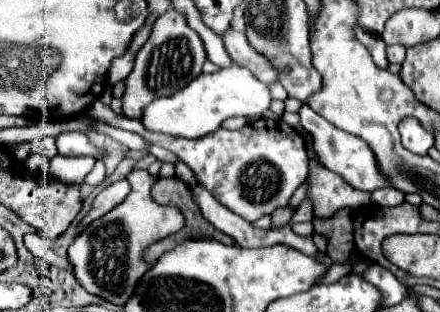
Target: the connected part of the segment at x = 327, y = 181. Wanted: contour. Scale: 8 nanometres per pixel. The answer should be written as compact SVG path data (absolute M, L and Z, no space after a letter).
M301 124L297 126L297 130L301 136L305 136L307 152L311 158L311 162L309 162L311 164L311 168L309 168L311 186L309 186L307 196L311 196L311 200L315 204L313 214L315 216L331 216L339 208L365 208L367 204L371 204L371 200L369 200L371 192L359 192L357 188L343 184L343 178L335 176L335 172L319 166L311 154L309 132Z

